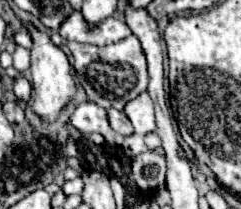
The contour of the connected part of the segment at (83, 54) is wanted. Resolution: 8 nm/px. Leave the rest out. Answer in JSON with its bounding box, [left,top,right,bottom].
[63,34,147,110]

